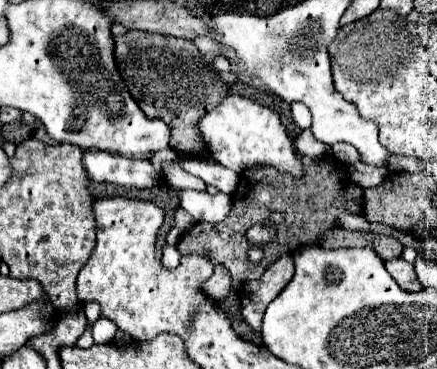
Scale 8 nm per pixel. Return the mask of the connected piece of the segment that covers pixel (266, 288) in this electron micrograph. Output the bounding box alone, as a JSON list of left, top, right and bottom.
[238,258,294,332]

